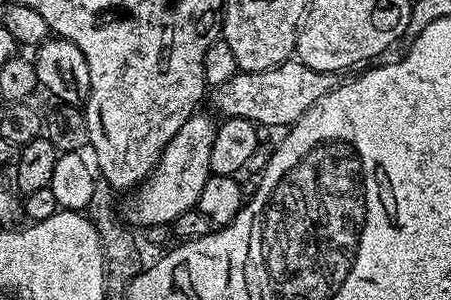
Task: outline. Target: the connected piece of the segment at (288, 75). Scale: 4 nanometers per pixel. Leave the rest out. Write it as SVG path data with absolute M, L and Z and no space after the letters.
M291 59L268 71L240 71L235 77L228 79L228 83L217 85L209 94L208 101L222 112L223 118L248 119L259 127L289 127L304 115L304 111L308 111L308 107L312 107L312 103L324 99L324 95L328 95L328 91L335 89L339 83L339 74L316 71L300 60Z

